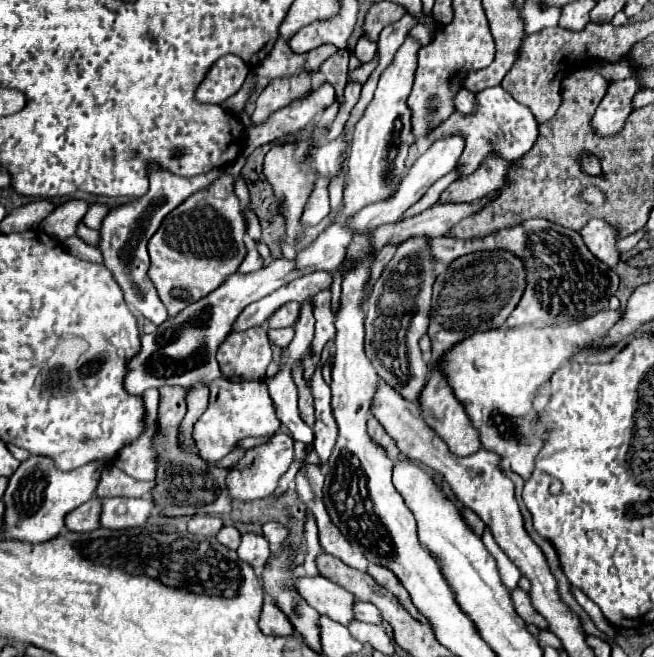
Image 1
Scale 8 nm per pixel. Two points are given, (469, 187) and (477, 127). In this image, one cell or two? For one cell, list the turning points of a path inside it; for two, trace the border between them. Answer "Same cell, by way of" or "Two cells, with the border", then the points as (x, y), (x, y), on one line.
Two cells, with the border (461, 177), (473, 174), (473, 171), (476, 171), (490, 154), (497, 154), (500, 158), (513, 162)

